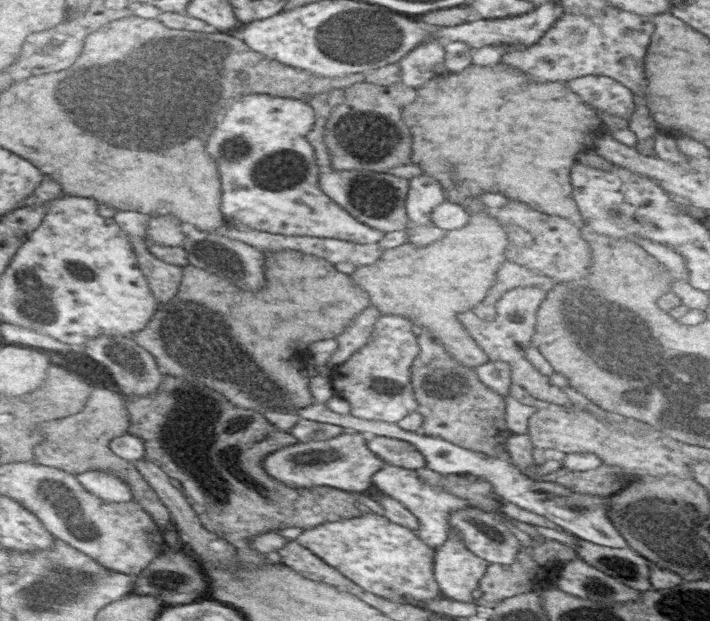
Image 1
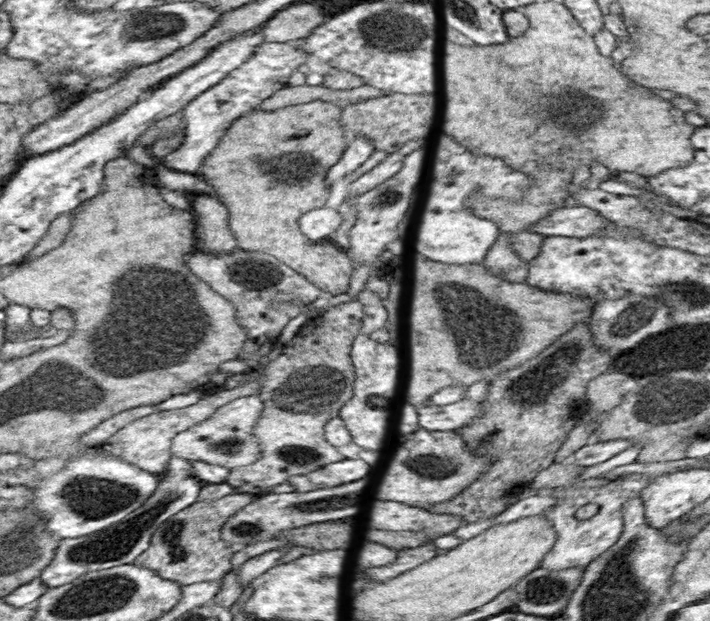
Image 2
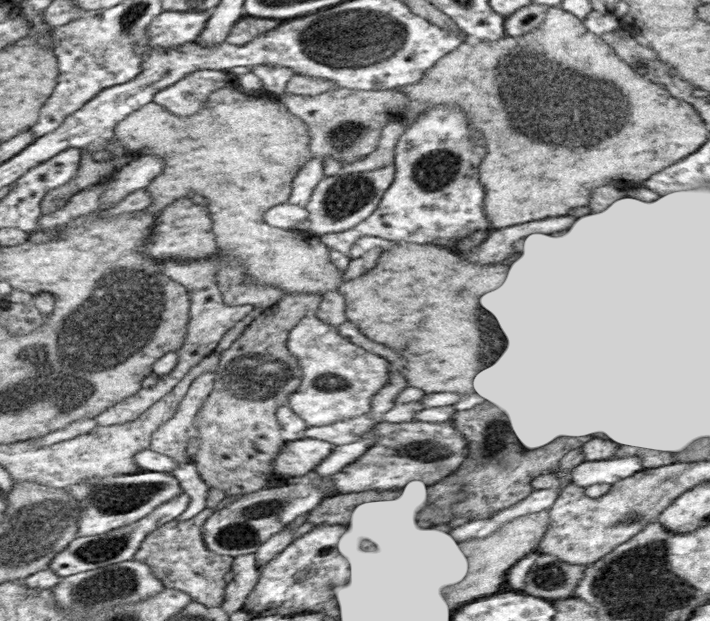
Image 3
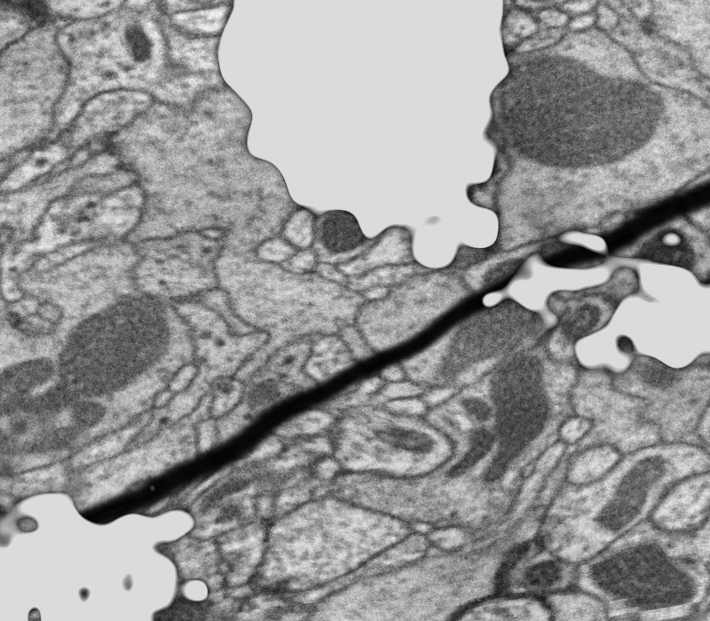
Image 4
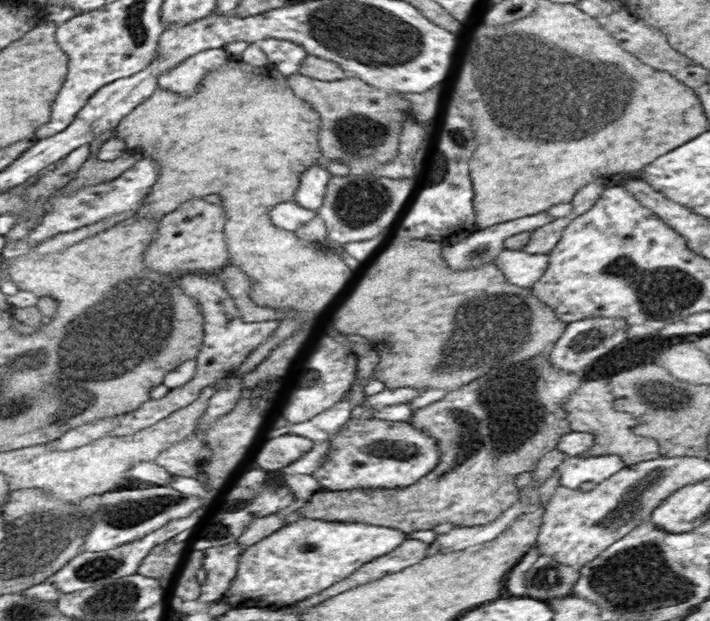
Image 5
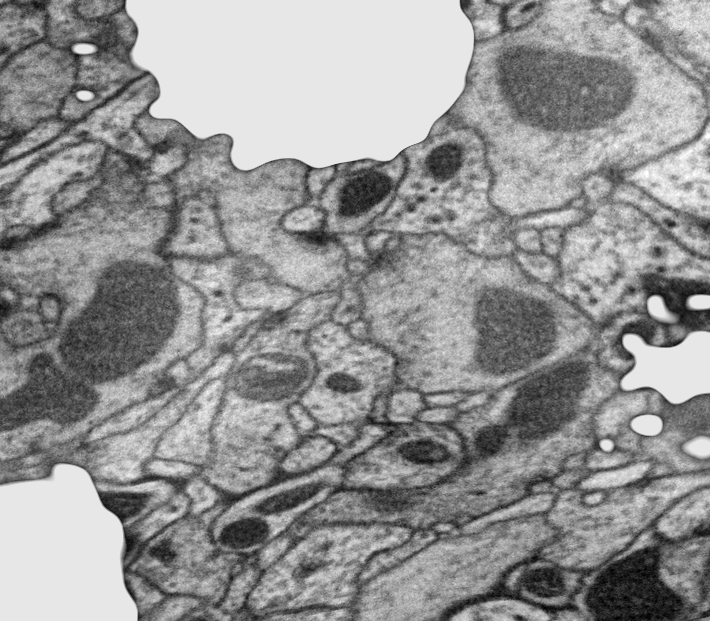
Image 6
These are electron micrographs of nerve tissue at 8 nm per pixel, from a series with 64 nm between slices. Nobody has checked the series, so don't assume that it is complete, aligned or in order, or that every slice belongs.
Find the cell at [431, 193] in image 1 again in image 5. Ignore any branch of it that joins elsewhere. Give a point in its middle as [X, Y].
[311, 190]

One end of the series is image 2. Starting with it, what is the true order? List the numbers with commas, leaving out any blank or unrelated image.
2, 6, 3, 5, 4, 1

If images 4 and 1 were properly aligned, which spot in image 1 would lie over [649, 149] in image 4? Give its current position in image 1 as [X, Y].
[73, 135]

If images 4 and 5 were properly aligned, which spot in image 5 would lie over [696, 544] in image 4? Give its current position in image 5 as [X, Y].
[695, 547]

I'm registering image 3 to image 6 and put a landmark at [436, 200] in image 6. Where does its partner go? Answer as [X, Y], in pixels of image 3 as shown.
[423, 210]

